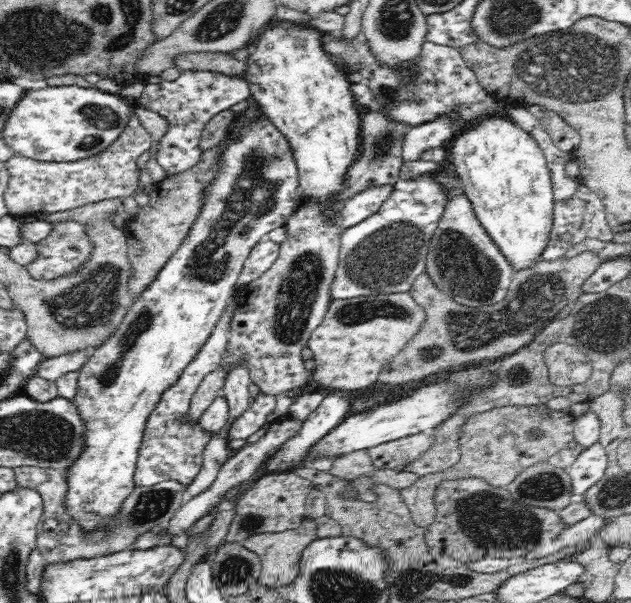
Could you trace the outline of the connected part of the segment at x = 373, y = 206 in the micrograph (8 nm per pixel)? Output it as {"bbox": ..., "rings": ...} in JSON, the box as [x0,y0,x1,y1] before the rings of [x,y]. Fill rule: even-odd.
{"bbox":[340,184,394,230],"rings":[[[394,184],[372,186],[355,193],[340,209],[340,227],[343,230],[350,229],[380,211],[384,201],[391,197],[393,187]]]}

